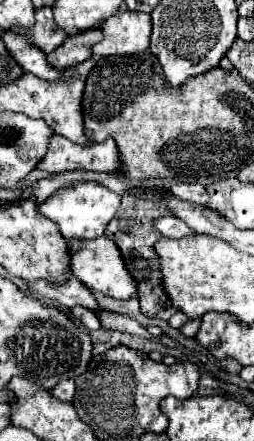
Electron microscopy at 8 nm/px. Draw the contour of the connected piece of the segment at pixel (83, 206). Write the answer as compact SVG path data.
M75 182L73 186L59 188L59 192L55 192L55 196L51 196L47 202L43 202L39 206L39 214L53 220L67 240L73 240L73 238L93 240L93 238L103 236L107 224L117 214L119 204L121 204L121 196L111 192L107 186L97 184L97 182Z

